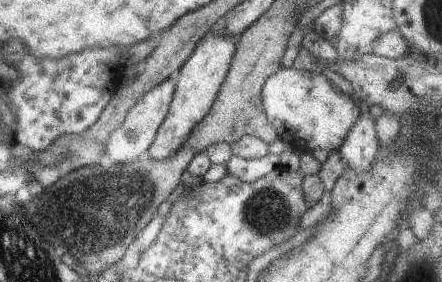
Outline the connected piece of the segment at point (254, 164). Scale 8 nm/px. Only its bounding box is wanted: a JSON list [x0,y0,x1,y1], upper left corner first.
[225,152,279,183]

